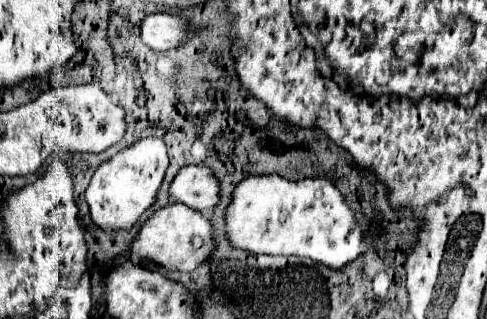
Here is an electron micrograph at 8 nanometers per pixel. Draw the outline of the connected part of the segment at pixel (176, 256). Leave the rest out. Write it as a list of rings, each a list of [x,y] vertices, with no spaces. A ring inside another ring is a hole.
[[[170,203],[168,207],[152,213],[140,227],[134,241],[128,245],[126,255],[138,259],[140,263],[156,263],[168,271],[192,271],[200,265],[210,251],[214,249],[210,223],[198,211],[188,209],[186,205]]]

